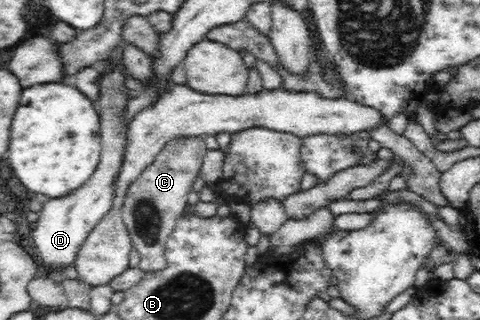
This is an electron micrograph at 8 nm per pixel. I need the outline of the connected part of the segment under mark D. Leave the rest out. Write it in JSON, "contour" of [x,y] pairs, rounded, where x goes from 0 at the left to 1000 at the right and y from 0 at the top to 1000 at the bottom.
{"contour":[[[244,203],[210,231],[210,303],[200,331],[208,356],[213,419],[213,491],[185,559],[169,591],[140,609],[138,619],[92,628],[90,653],[79,666],[77,709],[65,728],[77,797],[85,822],[102,841],[148,834],[152,816],[163,822],[163,797],[181,734],[215,688],[215,672],[231,656],[242,609],[242,569],[252,509],[256,509],[256,459],[265,453],[265,394],[260,394],[260,341],[265,334],[265,272],[260,269],[260,206]]]}

